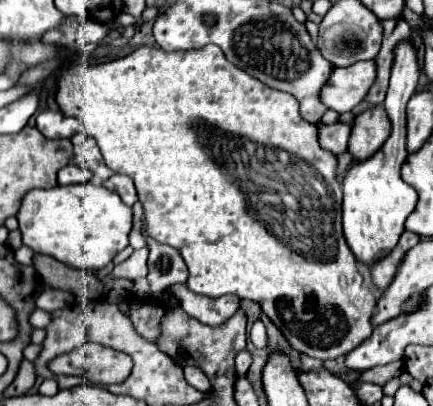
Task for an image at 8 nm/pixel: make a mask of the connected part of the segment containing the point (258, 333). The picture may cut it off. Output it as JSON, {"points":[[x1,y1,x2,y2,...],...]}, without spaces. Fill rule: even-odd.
{"points":[[257,319,254,322,250,330,250,339,253,342,253,344,258,348,267,347,268,341,266,328,261,319]]}

